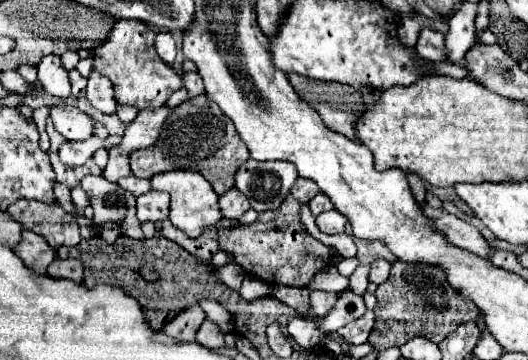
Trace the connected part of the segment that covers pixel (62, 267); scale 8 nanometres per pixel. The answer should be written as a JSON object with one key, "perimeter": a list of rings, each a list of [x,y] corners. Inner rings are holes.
{"perimeter":[[[54,259],[48,267],[48,275],[56,279],[72,279],[76,283],[82,281],[82,263],[78,259]]]}

